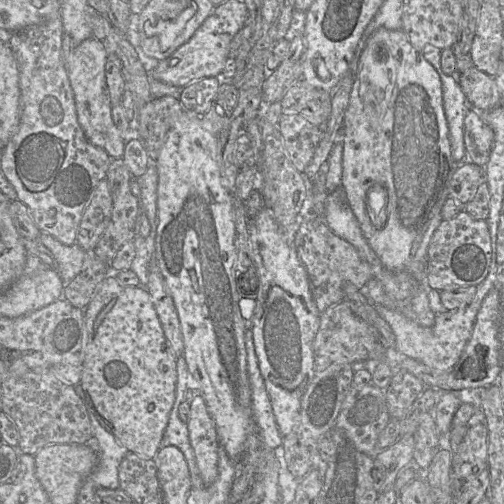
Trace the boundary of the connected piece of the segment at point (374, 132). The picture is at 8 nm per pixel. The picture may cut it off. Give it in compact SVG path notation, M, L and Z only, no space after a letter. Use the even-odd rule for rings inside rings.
M380 27L366 41L345 111L343 131L342 188L369 246L386 269L408 270L423 280L428 249L443 221L441 209L449 198L450 182L458 163L452 157L440 76L411 45L402 29Z

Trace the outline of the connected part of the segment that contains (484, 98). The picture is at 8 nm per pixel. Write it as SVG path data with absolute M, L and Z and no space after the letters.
M474 66L462 73L456 72L455 77L471 108L492 110L502 102L494 77Z

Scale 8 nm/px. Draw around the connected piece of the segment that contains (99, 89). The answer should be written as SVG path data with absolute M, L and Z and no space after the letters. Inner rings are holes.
M91 37L74 47L66 61L66 69L74 94L78 122L87 140L103 149L112 159L118 159L123 157L127 135L116 127L112 119L112 105L106 85L106 61L104 45Z

